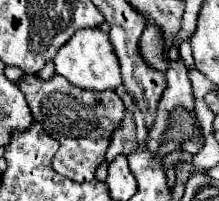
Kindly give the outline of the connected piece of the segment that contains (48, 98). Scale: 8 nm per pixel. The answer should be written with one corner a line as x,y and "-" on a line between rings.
24,75
18,87
26,95
34,121
38,121
44,131
60,143
60,149
52,161
54,171
76,183
92,181
96,167
104,161
112,131
124,117
124,103
116,91
84,91
60,75
54,75
54,79
48,81
36,79
36,75

